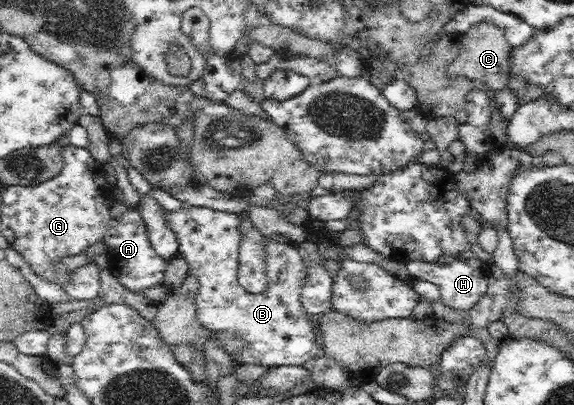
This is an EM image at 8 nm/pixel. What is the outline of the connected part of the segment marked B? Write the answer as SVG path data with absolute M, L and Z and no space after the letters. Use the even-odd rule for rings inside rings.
M189 205L163 214L167 226L177 236L179 255L186 259L189 271L199 282L195 297L199 323L214 333L231 331L244 341L244 348L233 355L237 365L302 366L317 357L319 334L299 300L307 266L297 251L297 244L265 238L264 259L269 283L265 291L252 294L241 287L237 277L241 245L241 218L237 214Z

